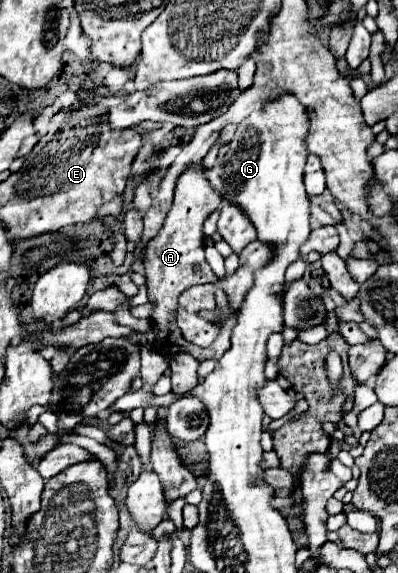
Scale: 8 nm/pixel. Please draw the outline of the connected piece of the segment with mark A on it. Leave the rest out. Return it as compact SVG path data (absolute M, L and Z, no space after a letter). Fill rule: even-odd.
M192 165L188 167L176 181L174 189L174 203L170 213L166 215L164 227L158 231L156 237L152 237L146 245L144 251L144 267L146 267L146 279L148 279L148 299L156 303L156 309L152 313L152 323L156 329L156 339L160 349L158 353L172 355L172 353L194 353L194 357L202 359L220 359L226 349L230 347L230 333L236 325L236 311L230 309L228 301L216 301L218 303L218 313L222 321L222 331L216 337L216 341L208 349L194 349L192 343L188 343L180 327L176 325L176 305L178 305L178 295L196 285L196 283L220 283L220 277L210 269L210 265L204 259L204 231L202 225L208 219L212 211L216 211L222 203L222 195L218 195L210 181L206 179L206 169L202 165ZM200 265L200 271L194 271L192 267Z

